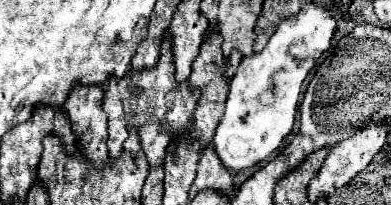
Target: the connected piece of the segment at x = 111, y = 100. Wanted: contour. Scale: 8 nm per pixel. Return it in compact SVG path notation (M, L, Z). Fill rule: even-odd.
M165 32L165 38L161 42L161 58L155 68L149 70L133 70L117 80L109 78L107 90L105 90L105 100L103 100L103 110L109 116L109 156L117 160L117 154L123 150L123 140L129 134L129 124L141 126L147 120L163 120L165 128L173 132L173 138L179 136L181 130L191 126L193 120L193 110L197 106L201 92L199 88L191 88L187 80L179 82L175 78L175 64L173 64L173 44L169 32ZM147 108L147 110L145 110Z

